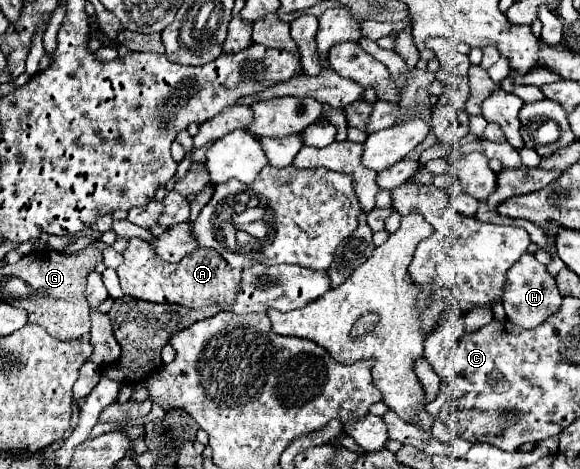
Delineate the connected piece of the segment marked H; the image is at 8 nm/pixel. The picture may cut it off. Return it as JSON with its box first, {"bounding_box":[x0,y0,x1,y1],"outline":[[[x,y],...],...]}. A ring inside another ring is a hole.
{"bounding_box":[503,253,563,329],"outline":[[[525,253],[509,271],[507,271],[507,285],[503,293],[503,307],[507,313],[507,321],[523,327],[523,329],[535,329],[541,325],[547,317],[559,311],[563,297],[559,295],[559,289],[555,285],[555,279],[547,273],[545,265],[541,265],[535,255]]]}

